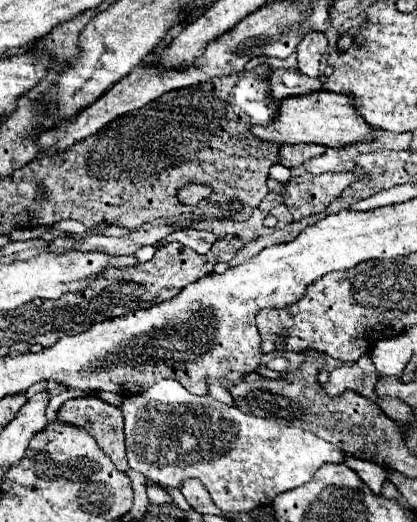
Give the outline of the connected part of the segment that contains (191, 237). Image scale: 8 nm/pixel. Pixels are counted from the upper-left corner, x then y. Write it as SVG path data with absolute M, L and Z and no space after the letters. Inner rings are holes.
M184 229L171 233L161 243L161 246L171 243L173 241L180 242L184 246L187 246L193 251L201 255L205 255L209 251L212 245L217 241L218 236L215 233L201 229Z

